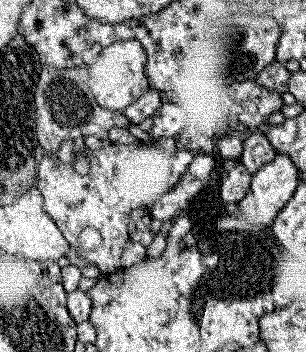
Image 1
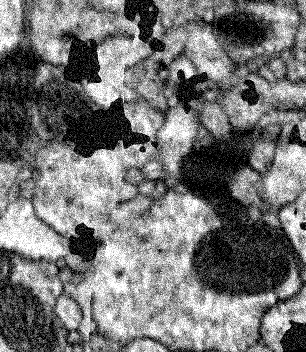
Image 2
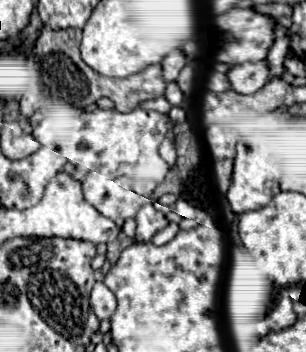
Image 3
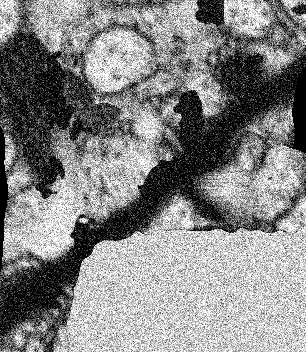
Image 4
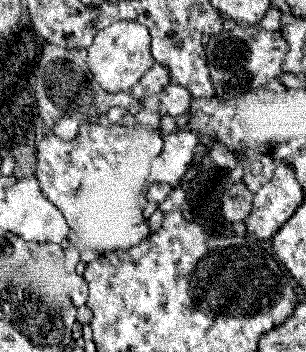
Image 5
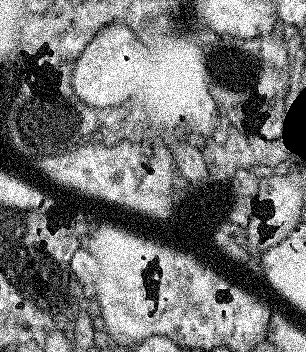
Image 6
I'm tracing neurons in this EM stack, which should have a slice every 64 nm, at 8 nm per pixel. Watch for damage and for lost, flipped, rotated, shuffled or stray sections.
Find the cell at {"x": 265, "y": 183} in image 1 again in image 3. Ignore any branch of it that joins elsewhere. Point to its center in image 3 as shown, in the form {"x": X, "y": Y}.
{"x": 258, "y": 168}

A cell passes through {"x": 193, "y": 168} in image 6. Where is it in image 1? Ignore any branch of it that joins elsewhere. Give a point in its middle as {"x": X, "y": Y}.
{"x": 230, "y": 147}

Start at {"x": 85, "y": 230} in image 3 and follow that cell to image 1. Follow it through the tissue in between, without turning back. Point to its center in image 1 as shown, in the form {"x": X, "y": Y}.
{"x": 23, "y": 230}

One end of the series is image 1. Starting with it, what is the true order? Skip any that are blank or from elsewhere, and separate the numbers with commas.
1, 5, 4, 2, 6, 3

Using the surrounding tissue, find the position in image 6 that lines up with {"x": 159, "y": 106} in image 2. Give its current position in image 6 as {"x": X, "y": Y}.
{"x": 143, "y": 149}

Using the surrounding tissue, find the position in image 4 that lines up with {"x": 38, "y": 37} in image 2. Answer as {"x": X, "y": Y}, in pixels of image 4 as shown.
{"x": 40, "y": 26}

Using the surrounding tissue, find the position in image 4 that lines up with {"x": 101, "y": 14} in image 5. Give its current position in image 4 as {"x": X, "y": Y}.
{"x": 97, "y": 22}

